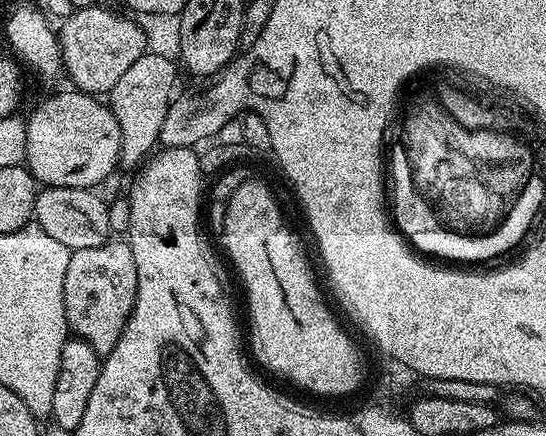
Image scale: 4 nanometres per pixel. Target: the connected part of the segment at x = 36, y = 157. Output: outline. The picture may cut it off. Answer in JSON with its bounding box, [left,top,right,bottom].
[25,88,121,188]

